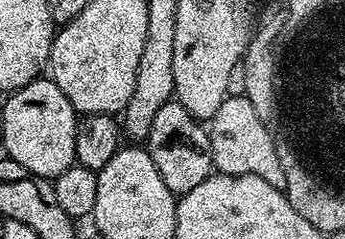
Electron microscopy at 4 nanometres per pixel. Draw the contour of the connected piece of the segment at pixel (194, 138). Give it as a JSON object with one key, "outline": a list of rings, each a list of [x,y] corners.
{"outline":[[[176,100],[166,102],[164,108],[156,112],[144,146],[152,156],[152,164],[156,164],[156,172],[160,172],[160,180],[164,180],[176,196],[192,192],[196,184],[204,184],[206,177],[212,173],[207,127]]]}

